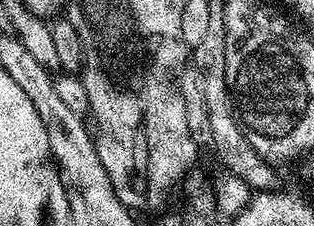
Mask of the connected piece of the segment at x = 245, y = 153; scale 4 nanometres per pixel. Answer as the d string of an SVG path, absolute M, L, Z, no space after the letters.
M201 70L202 80L205 81L205 93L207 94L208 118L211 125L211 148L214 148L218 160L227 168L230 175L239 177L242 184L255 192L266 191L276 193L284 184L271 165L263 157L259 156L252 144L247 140L246 133L237 119L233 105L229 98L229 89L226 86L226 70Z

